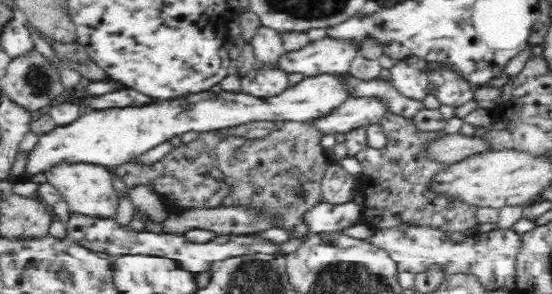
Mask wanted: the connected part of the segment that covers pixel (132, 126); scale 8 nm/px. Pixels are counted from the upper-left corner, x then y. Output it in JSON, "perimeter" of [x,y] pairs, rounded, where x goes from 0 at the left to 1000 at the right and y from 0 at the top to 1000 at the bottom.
{"perimeter":[[[587,248],[549,265],[509,323],[487,337],[455,330],[438,313],[400,310],[389,323],[373,306],[341,320],[321,344],[297,340],[295,350],[266,364],[168,371],[149,384],[132,418],[103,429],[71,466],[60,507],[47,517],[40,595],[49,612],[74,612],[92,575],[132,558],[185,561],[196,578],[197,565],[246,537],[283,493],[310,476],[313,459],[330,459],[339,446],[357,446],[366,459],[458,408],[567,415],[596,398],[639,327],[643,313],[636,306],[632,265],[625,252]]]}

